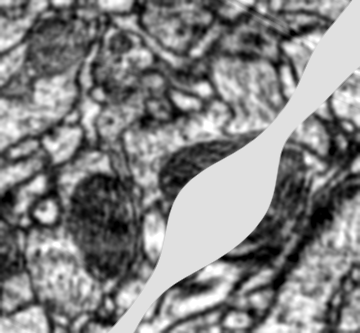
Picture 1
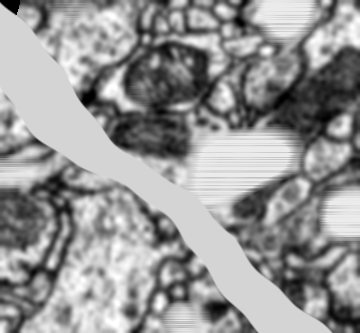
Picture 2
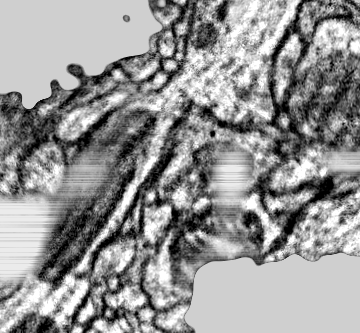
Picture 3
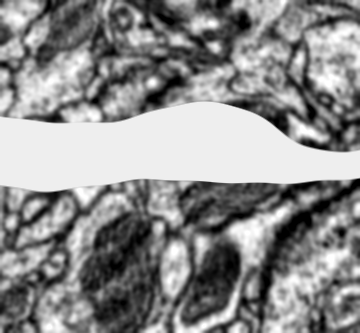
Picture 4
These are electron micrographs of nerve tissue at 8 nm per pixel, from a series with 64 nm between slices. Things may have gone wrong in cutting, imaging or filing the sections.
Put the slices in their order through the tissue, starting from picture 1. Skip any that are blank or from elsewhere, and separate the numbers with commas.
1, 4, 2, 3

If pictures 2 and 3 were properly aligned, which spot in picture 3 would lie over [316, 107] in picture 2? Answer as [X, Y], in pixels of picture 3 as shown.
[69, 229]

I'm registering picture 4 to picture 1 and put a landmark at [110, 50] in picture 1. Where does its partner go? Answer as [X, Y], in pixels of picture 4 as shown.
[117, 26]

